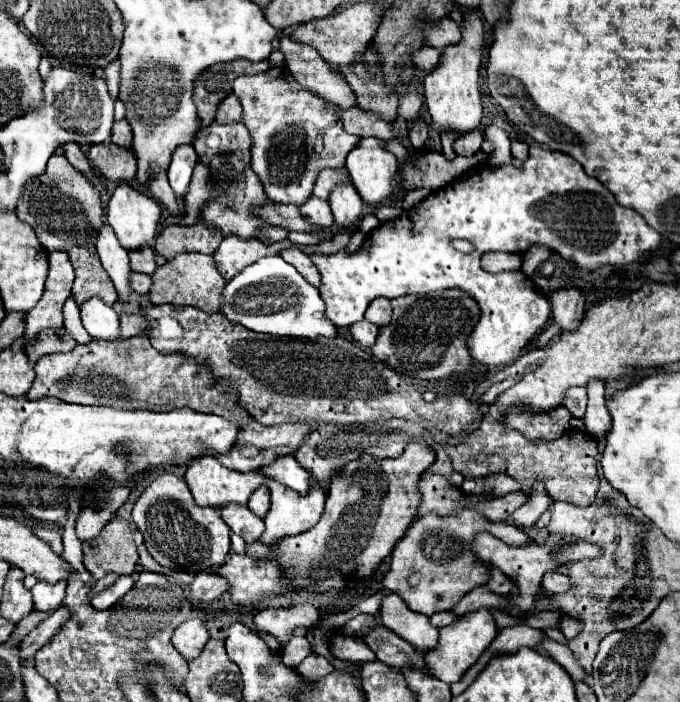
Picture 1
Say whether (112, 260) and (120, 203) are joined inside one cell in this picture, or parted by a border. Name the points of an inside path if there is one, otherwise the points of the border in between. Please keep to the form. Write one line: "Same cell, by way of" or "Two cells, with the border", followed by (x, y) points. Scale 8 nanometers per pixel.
Two cells, with the border (105, 220), (112, 226), (112, 231), (115, 231), (115, 234), (117, 235), (117, 238), (119, 239), (121, 246), (128, 251)

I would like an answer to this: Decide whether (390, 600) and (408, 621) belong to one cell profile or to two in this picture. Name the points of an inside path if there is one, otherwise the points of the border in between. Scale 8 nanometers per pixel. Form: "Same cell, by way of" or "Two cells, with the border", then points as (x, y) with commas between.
Same cell, by way of (402, 611)

